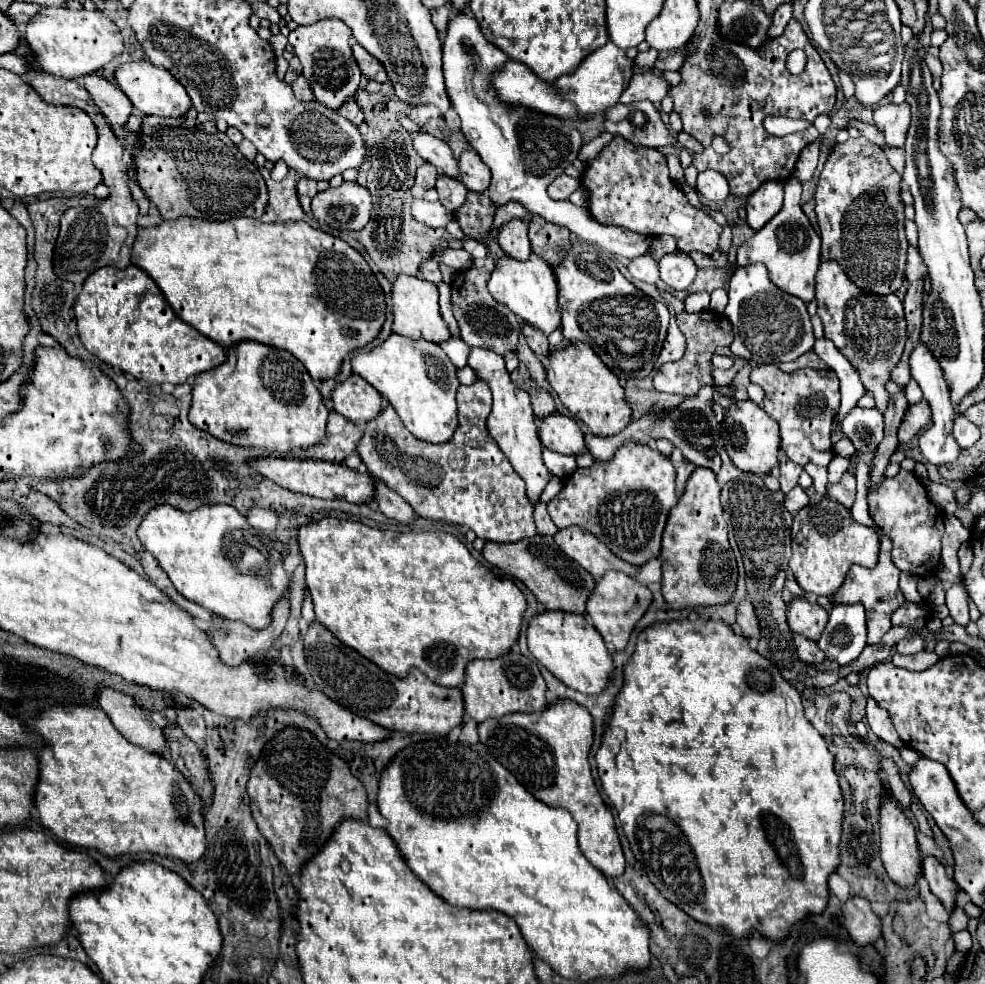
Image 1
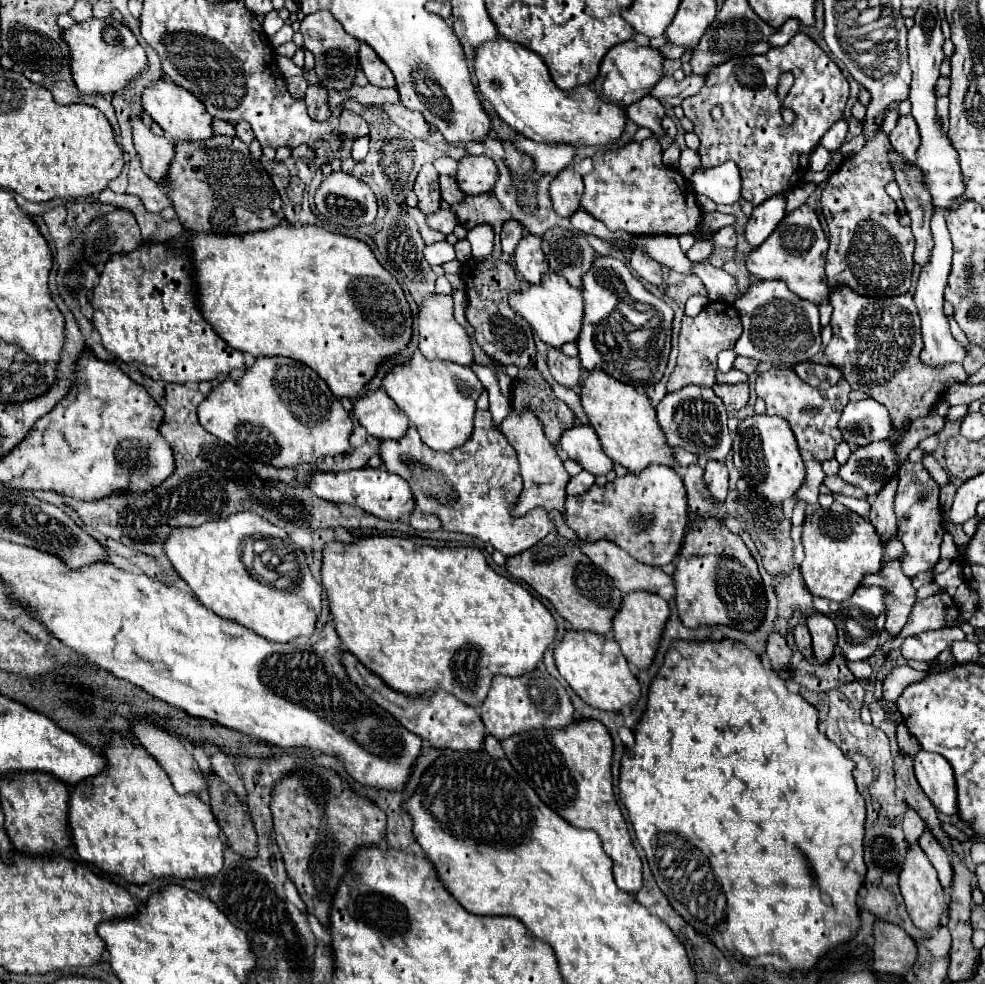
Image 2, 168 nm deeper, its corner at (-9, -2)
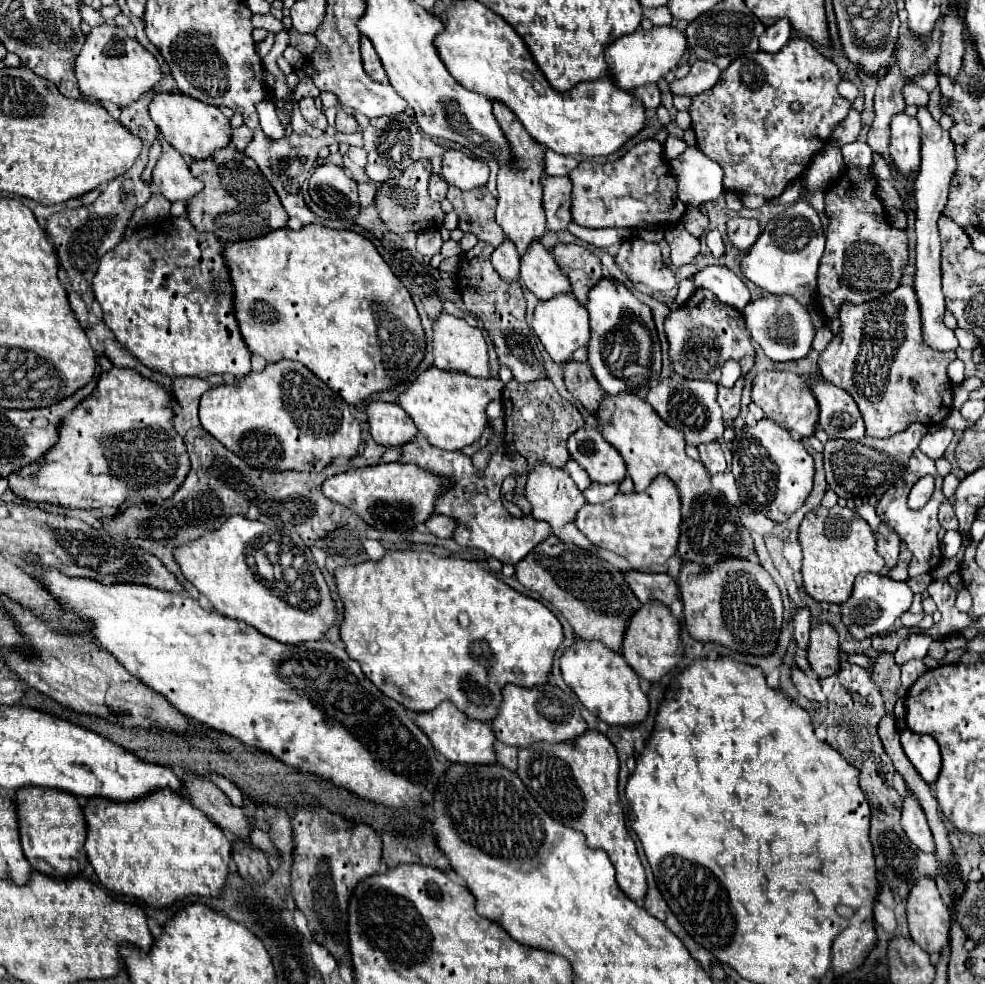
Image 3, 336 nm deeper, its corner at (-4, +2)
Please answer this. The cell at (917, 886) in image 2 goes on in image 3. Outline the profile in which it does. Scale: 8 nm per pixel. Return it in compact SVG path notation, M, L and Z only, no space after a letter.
M930 876L914 882L908 896L908 926L912 940L928 954L940 954L950 944L950 912Z

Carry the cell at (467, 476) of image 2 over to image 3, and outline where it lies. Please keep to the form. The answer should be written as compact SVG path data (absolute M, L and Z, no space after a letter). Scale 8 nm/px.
M416 434L416 440L404 444L400 450L402 450L400 462L418 464L420 468L434 470L434 472L440 472L440 474L456 480L456 486L438 498L436 512L458 520L454 540L460 546L480 548L488 556L500 558L500 562L518 564L522 558L526 558L532 552L532 548L536 544L540 544L540 540L546 540L550 536L550 526L546 522L534 520L531 513L522 518L516 518L504 508L504 504L500 500L502 480L506 476L516 474L516 470L526 470L526 460L522 456L510 458L504 454L502 448L498 448L498 452L492 456L488 468L484 470L484 474L476 474L470 456L464 456L462 452L446 452L446 450L434 448L422 434Z

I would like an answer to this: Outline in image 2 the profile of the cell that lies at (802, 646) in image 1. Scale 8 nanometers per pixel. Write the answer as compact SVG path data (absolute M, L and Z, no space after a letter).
M803 624L795 628L795 642L797 642L799 652L801 652L807 660L813 660L813 652L811 652L811 636L809 636L809 630L807 630Z

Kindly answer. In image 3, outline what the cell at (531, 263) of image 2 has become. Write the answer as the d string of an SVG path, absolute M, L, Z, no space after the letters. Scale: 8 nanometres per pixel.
M534 242L522 256L520 282L538 300L550 300L552 296L570 292L570 280L564 272L560 272L554 256L540 242Z

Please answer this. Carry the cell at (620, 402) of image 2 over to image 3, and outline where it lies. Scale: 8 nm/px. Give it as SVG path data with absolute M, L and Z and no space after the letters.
M606 394L598 410L598 418L602 436L622 454L636 492L646 490L660 474L668 476L676 484L682 502L682 534L678 542L682 562L696 562L702 568L712 568L718 560L730 556L756 560L754 540L740 524L738 508L732 508L732 504L728 504L720 492L712 492L710 474L706 472L704 464L686 456L682 432L670 428L654 412L654 408L650 408L650 404L640 400L636 394Z

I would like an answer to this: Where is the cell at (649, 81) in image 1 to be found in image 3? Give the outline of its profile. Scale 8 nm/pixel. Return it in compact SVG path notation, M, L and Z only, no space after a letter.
M696 60L690 68L690 74L682 80L674 80L670 84L670 90L674 96L696 96L700 92L710 90L718 82L720 76L722 76L722 70L718 72L718 68L714 68L714 64Z

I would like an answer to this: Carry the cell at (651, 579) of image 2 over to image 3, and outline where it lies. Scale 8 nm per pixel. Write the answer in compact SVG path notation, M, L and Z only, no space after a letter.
M624 572L624 578L642 604L658 600L658 602L670 606L678 598L678 586L668 574Z

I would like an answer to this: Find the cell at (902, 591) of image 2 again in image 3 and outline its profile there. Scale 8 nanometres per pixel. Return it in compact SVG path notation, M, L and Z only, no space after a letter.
M902 550L902 558L900 558L898 566L892 572L888 572L888 576L894 578L894 580L908 580L908 564L910 564L910 560L912 560L910 552Z

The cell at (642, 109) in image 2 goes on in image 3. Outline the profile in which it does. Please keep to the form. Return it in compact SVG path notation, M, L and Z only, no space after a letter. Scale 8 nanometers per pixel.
M644 84L642 88L634 90L634 96L644 102L646 108L658 108L660 106L660 90L658 84Z

